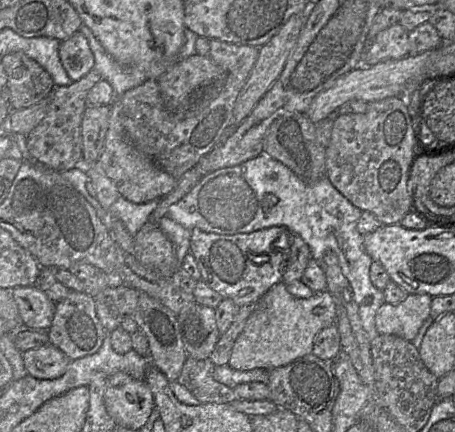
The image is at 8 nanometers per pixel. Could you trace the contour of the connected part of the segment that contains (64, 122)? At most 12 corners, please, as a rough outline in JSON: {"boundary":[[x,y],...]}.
{"boundary":[[101,74],[56,86],[27,135],[33,161],[62,172],[83,159],[82,120]]}

